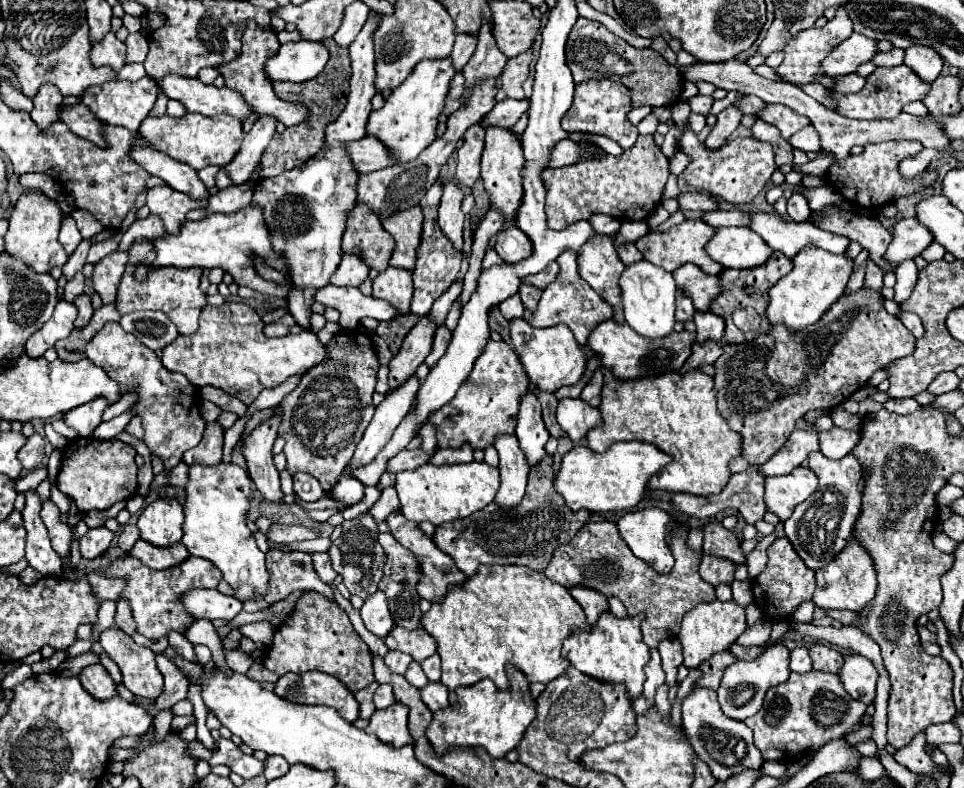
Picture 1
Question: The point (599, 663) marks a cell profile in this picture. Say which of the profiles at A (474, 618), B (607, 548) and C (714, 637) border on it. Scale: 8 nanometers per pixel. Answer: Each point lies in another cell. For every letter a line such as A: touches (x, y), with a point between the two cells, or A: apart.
A: touches (569, 637)
B: touches (640, 629)
C: apart

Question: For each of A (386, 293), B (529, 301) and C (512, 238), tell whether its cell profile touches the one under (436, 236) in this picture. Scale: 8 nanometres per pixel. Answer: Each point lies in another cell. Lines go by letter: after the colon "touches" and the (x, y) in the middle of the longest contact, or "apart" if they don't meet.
A: touches (412, 290)
B: apart
C: apart

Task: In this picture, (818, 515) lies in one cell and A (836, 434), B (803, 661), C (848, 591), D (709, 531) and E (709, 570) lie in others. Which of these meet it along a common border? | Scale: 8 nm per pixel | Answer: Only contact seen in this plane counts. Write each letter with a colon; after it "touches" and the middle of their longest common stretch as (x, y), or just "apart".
A: touches (833, 458)
B: apart
C: touches (835, 556)
D: apart
E: apart

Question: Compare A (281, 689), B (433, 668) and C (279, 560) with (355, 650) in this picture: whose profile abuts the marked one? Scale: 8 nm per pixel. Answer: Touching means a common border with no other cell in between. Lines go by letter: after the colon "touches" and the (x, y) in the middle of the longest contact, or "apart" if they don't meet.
A: touches (325, 673)
B: apart
C: touches (319, 593)

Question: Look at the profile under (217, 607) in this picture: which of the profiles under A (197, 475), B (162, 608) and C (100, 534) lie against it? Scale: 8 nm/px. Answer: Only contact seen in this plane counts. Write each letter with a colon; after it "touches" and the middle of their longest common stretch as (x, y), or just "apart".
A: touches (237, 599)
B: touches (188, 591)
C: apart

